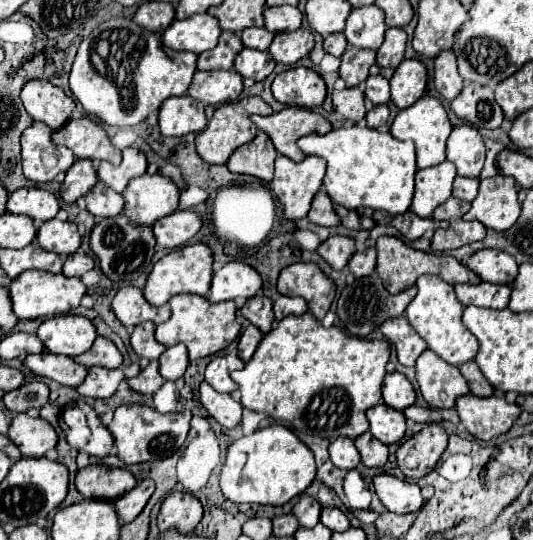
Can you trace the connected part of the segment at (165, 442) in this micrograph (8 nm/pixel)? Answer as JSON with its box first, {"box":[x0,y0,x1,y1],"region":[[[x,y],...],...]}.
{"box":[108,405,192,463],"region":[[[120,405],[114,411],[114,419],[108,425],[110,433],[116,439],[118,445],[118,457],[126,463],[144,463],[144,461],[154,461],[154,459],[166,459],[174,455],[186,441],[188,431],[190,431],[190,419],[192,411],[178,411],[178,413],[158,413],[148,405]]]}

